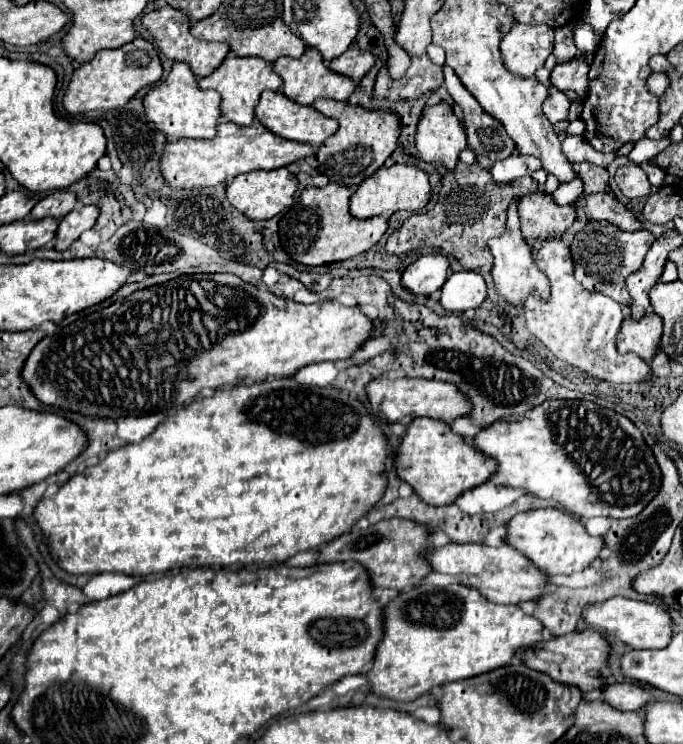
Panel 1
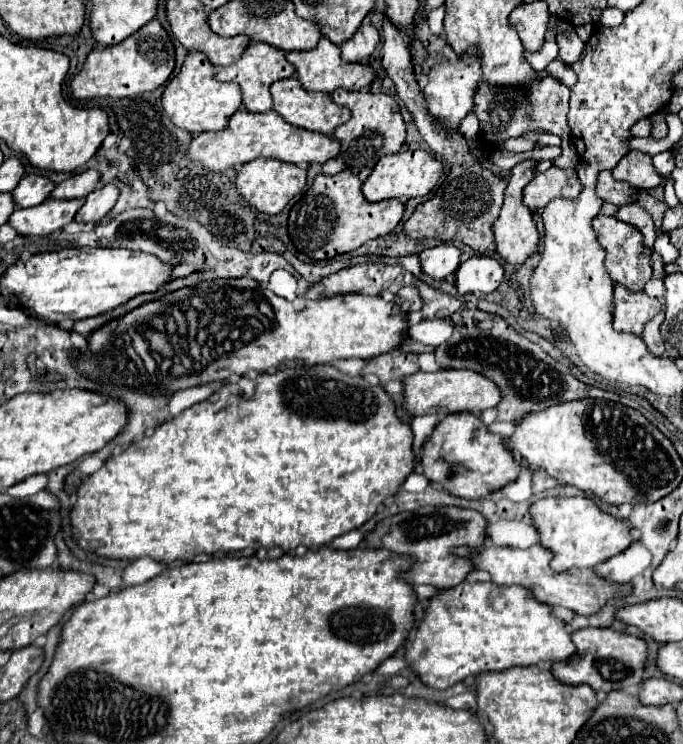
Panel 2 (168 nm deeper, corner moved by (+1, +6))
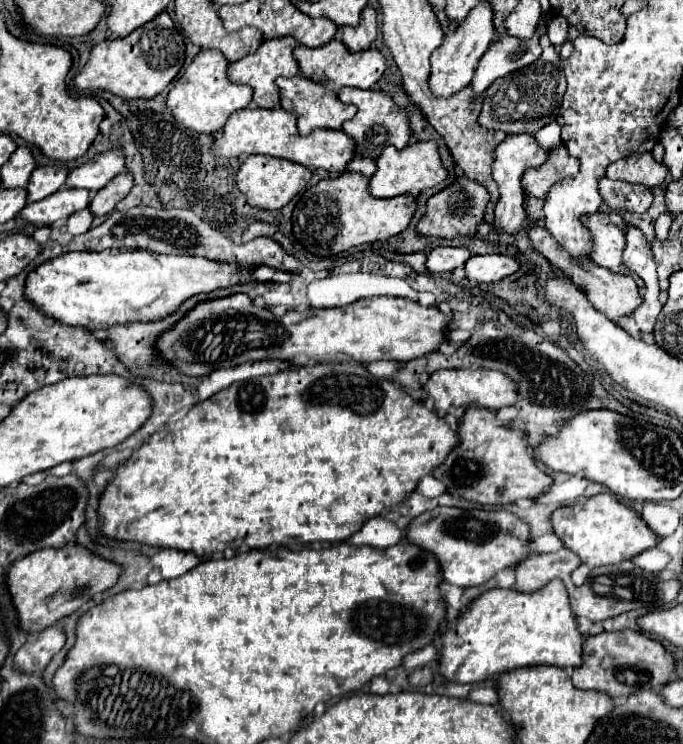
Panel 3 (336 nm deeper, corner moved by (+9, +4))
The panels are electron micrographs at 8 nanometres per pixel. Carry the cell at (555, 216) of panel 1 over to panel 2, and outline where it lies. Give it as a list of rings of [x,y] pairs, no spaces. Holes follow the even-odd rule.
[[[551,166],[547,172],[537,174],[523,192],[523,204],[531,210],[545,208],[555,198],[577,198],[581,192],[581,182],[575,168]]]

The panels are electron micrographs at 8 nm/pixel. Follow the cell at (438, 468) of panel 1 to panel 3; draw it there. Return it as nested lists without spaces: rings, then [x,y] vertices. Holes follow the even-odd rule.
[[[469,408],[459,420],[459,444],[449,452],[447,460],[433,470],[433,476],[445,484],[447,494],[459,494],[477,504],[511,504],[521,498],[539,496],[551,478],[535,466],[529,444],[521,430],[509,430],[495,420],[487,408]]]

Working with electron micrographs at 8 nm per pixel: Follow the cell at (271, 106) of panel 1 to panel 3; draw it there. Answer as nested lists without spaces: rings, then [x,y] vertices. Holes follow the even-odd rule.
[[[293,76],[293,78],[277,78],[277,88],[279,88],[279,96],[281,96],[281,108],[295,114],[297,118],[297,126],[299,126],[299,132],[303,136],[311,134],[315,128],[341,128],[341,124],[345,120],[351,120],[355,116],[355,106],[349,106],[349,104],[343,104],[339,102],[337,94],[331,92],[331,90],[323,90],[323,86],[311,82],[309,78],[303,78],[303,76]]]

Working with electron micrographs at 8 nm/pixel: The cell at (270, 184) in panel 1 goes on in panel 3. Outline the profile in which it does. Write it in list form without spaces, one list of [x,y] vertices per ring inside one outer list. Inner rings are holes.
[[[249,156],[239,166],[237,188],[241,190],[241,194],[245,194],[251,206],[257,206],[263,210],[277,210],[277,208],[283,208],[287,202],[291,202],[291,198],[307,186],[309,178],[311,178],[311,170],[299,164],[293,164],[289,160],[281,160],[273,156]]]

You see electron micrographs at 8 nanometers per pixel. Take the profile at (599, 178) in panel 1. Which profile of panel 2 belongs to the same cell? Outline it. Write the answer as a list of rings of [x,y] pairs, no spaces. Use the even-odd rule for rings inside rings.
[[[603,170],[599,174],[597,180],[597,194],[605,200],[611,202],[615,206],[623,206],[623,204],[633,204],[639,198],[639,190],[631,188],[627,182],[617,182],[613,180],[609,170]]]

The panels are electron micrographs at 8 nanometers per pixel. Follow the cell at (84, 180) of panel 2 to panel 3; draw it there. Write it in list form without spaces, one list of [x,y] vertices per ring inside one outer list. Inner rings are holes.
[[[111,150],[69,172],[65,188],[85,188],[89,192],[101,190],[113,176],[123,172],[123,152]]]

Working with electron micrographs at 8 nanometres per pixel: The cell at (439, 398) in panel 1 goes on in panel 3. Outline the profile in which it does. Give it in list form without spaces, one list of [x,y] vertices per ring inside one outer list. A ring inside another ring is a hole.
[[[437,370],[433,372],[427,382],[423,384],[425,392],[429,398],[433,398],[433,406],[439,414],[453,414],[455,418],[459,418],[459,414],[463,414],[463,410],[467,410],[469,406],[479,406],[479,408],[487,408],[487,410],[497,410],[503,406],[513,406],[517,402],[517,390],[515,390],[515,382],[511,382],[511,378],[507,378],[505,374],[499,374],[497,370]]]

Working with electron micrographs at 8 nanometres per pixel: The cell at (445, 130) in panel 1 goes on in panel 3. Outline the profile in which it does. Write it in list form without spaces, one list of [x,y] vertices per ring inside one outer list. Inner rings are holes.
[[[479,4],[471,14],[457,26],[457,30],[443,40],[443,44],[431,54],[431,76],[429,76],[429,88],[435,98],[449,98],[463,88],[471,84],[471,78],[475,74],[475,68],[479,64],[479,58],[487,52],[493,38],[493,26],[491,26],[491,8],[485,4]]]

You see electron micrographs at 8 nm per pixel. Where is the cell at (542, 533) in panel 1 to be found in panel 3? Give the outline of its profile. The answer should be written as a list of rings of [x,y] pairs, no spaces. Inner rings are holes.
[[[597,494],[583,498],[571,506],[557,508],[551,514],[551,526],[553,534],[563,542],[563,546],[581,558],[579,568],[571,572],[575,586],[581,586],[593,568],[631,560],[639,552],[657,544],[657,536],[641,522],[641,518],[631,508],[619,504],[611,494]]]

